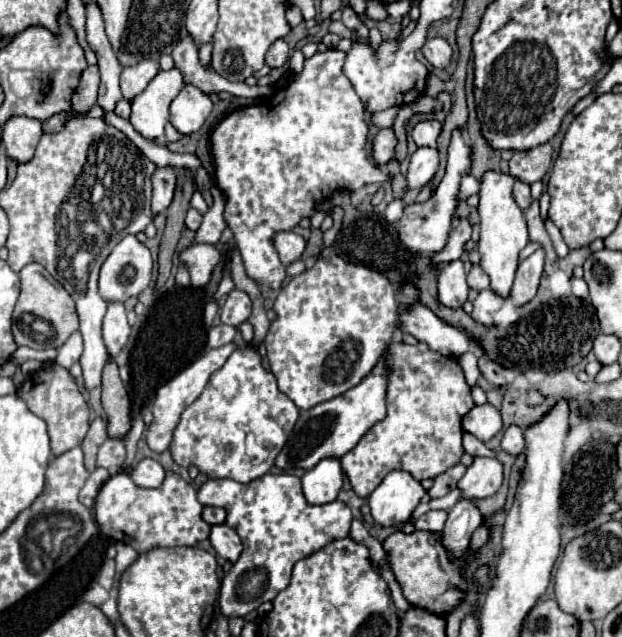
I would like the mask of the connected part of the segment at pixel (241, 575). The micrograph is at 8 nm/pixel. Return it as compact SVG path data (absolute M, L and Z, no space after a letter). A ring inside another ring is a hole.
M267 473L247 485L235 483L233 479L209 479L207 483L203 483L199 487L197 497L203 505L223 507L227 511L227 525L237 531L237 535L241 537L241 543L245 545L243 553L233 563L233 567L225 573L223 583L221 583L219 607L221 607L223 617L227 617L227 619L245 617L249 611L255 611L261 603L273 601L275 595L289 585L293 565L299 559L319 551L329 541L347 537L349 527L351 527L351 519L353 519L349 507L337 499L331 503L325 503L325 505L309 505L303 491L301 491L301 479L295 475L289 475L289 473L279 473L279 475Z

